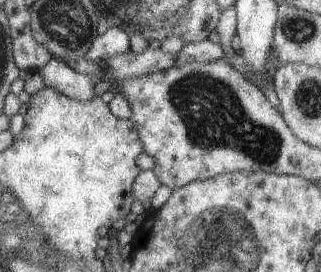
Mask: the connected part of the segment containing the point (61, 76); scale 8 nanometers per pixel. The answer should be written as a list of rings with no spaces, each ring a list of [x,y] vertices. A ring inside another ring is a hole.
[[[52,58],[44,67],[36,70],[44,80],[44,85],[55,88],[64,95],[78,101],[90,101],[98,97],[95,92],[96,79],[82,75],[62,58]]]

